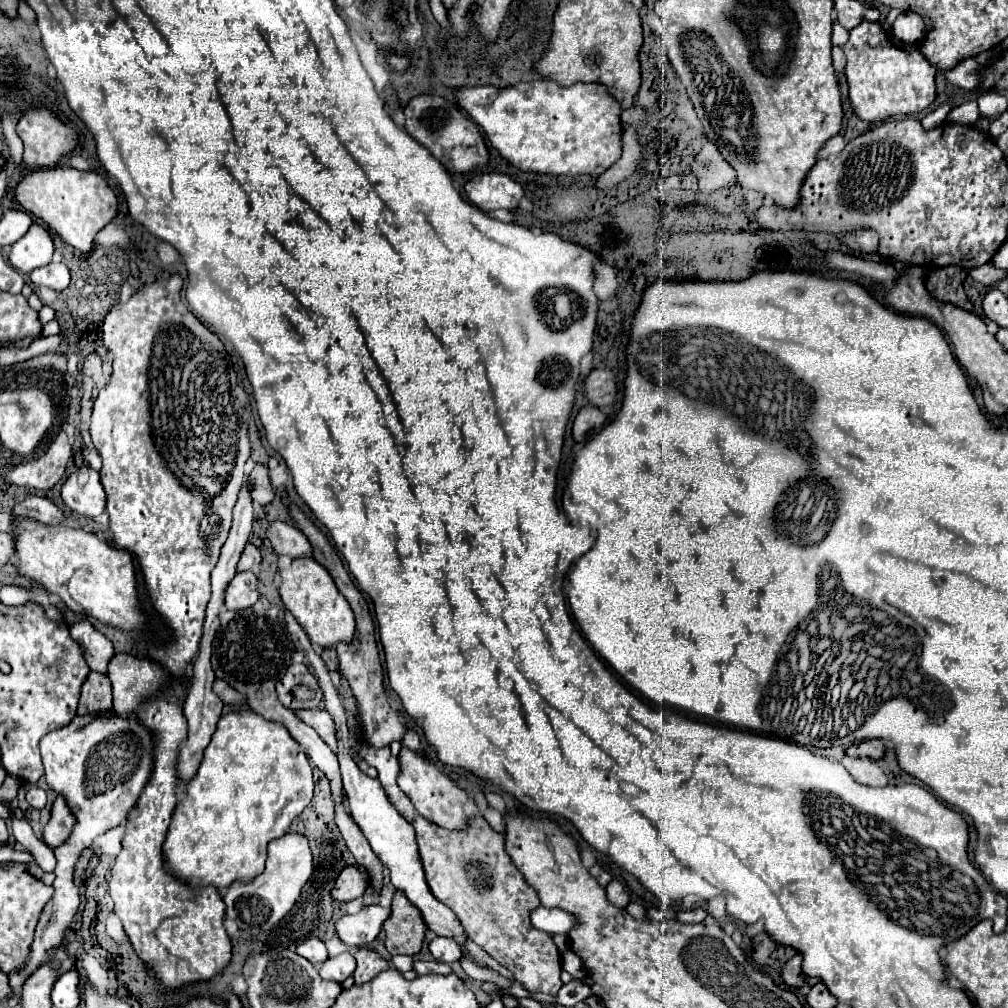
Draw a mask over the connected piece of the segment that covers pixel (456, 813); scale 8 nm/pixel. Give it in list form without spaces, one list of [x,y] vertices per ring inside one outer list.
[[[402,748],[398,758],[400,758],[400,766],[402,766],[398,786],[400,786],[400,790],[404,790],[404,794],[408,794],[408,798],[416,806],[418,814],[424,816],[426,820],[434,822],[436,826],[444,826],[450,830],[466,828],[466,818],[470,816],[470,812],[466,812],[468,794],[464,790],[460,790],[440,768],[436,768],[434,764],[426,764],[420,754]]]

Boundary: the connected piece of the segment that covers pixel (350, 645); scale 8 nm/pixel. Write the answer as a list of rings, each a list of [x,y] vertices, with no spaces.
[[[288,504],[288,514],[292,518],[292,522],[296,524],[296,528],[310,540],[312,544],[312,558],[316,562],[320,562],[332,576],[332,580],[336,582],[338,590],[344,594],[344,598],[348,600],[352,612],[354,612],[354,620],[356,620],[356,634],[352,638],[352,642],[338,642],[336,650],[338,650],[338,658],[340,658],[340,672],[348,678],[348,684],[352,686],[354,698],[360,706],[360,722],[364,722],[364,738],[368,738],[368,742],[372,742],[372,746],[388,746],[394,740],[402,740],[402,736],[406,734],[406,728],[400,724],[396,712],[390,708],[386,694],[384,694],[384,686],[382,686],[382,666],[380,666],[380,658],[378,658],[378,648],[376,648],[376,638],[374,638],[374,622],[368,610],[368,604],[364,600],[364,596],[358,592],[358,588],[354,586],[354,582],[350,580],[342,560],[338,558],[336,550],[330,546],[328,538],[314,526],[314,522],[296,506],[296,504]]]

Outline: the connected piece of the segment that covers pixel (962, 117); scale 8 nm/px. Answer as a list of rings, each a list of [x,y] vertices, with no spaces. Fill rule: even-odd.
[[[966,102],[962,106],[956,106],[952,114],[948,116],[948,122],[956,124],[976,124],[978,120],[978,104],[976,102]]]

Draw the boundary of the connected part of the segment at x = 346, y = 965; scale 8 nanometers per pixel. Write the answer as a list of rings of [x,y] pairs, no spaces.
[[[342,952],[340,956],[336,958],[328,958],[322,968],[318,970],[318,974],[324,978],[324,980],[332,980],[332,982],[344,982],[346,978],[352,976],[354,972],[354,966],[356,966],[356,960],[350,952]]]

